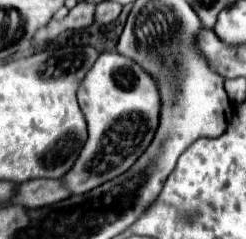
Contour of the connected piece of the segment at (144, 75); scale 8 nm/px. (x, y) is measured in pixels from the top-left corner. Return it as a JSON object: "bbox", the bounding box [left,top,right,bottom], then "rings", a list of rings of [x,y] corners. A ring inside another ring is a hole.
{"bbox":[63,51,161,195],"rings":[[[105,51],[99,55],[91,71],[85,75],[77,91],[77,99],[87,119],[89,137],[77,157],[77,163],[63,177],[63,183],[75,195],[87,193],[125,173],[151,145],[161,111],[157,83],[151,73],[143,71],[139,63],[133,63],[133,59],[127,59],[117,51]]]}

